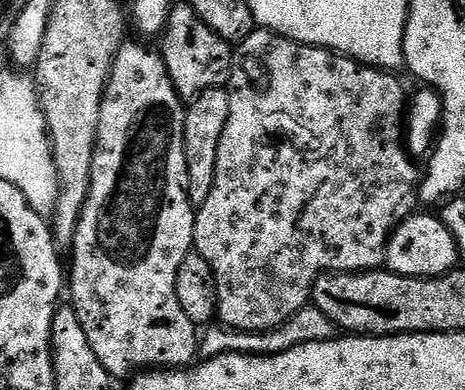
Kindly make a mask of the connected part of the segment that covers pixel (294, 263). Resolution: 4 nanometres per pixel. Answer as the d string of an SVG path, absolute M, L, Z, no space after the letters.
M255 29L251 31L248 38L237 44L234 51L234 61L230 64L230 74L228 76L228 90L230 92L230 112L228 113L228 125L224 125L224 133L220 137L218 146L218 156L216 157L216 181L212 185L212 193L208 193L208 201L204 201L198 208L194 217L194 246L193 250L212 265L212 273L216 281L218 290L218 314L217 322L221 326L232 331L271 331L284 321L288 321L300 309L307 306L312 299L312 284L320 275L327 273L341 273L343 271L377 271L386 262L386 243L390 239L390 234L398 224L403 223L408 216L415 214L420 203L420 167L417 167L404 142L404 119L403 116L408 111L408 91L402 88L402 83L398 80L397 74L381 70L377 67L370 67L366 63L360 63L356 59L350 59L346 55L339 55L337 51L328 51L325 47L313 47L307 43L297 43L294 39L285 39L269 29Z

